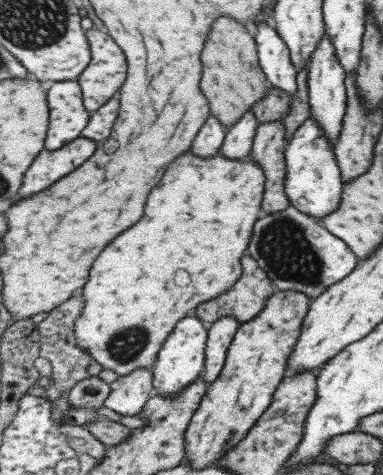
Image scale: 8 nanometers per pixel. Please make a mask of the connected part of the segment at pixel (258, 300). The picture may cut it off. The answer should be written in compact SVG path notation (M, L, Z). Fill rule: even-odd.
M249 255L241 256L240 265L241 274L239 274L239 278L235 280L235 284L233 284L229 290L225 290L223 294L219 294L219 298L215 298L215 302L201 304L201 306L195 310L195 316L201 320L201 324L205 327L205 331L219 320L219 318L225 316L231 316L233 321L236 321L238 325L248 322L253 316L257 316L257 314L263 310L267 298L275 291L265 271L261 270Z

